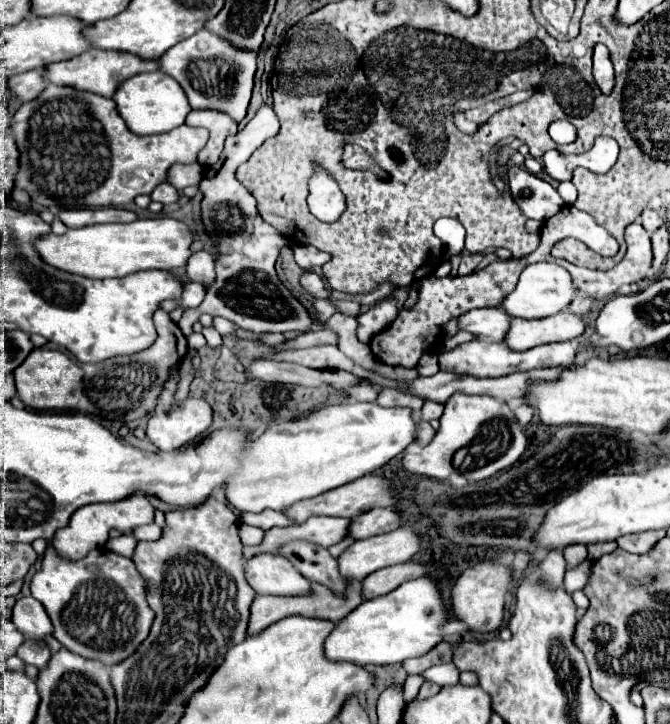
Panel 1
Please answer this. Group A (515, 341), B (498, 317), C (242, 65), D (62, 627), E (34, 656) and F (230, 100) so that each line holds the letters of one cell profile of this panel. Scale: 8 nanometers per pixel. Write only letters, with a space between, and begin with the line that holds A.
A
B
C F
D
E

